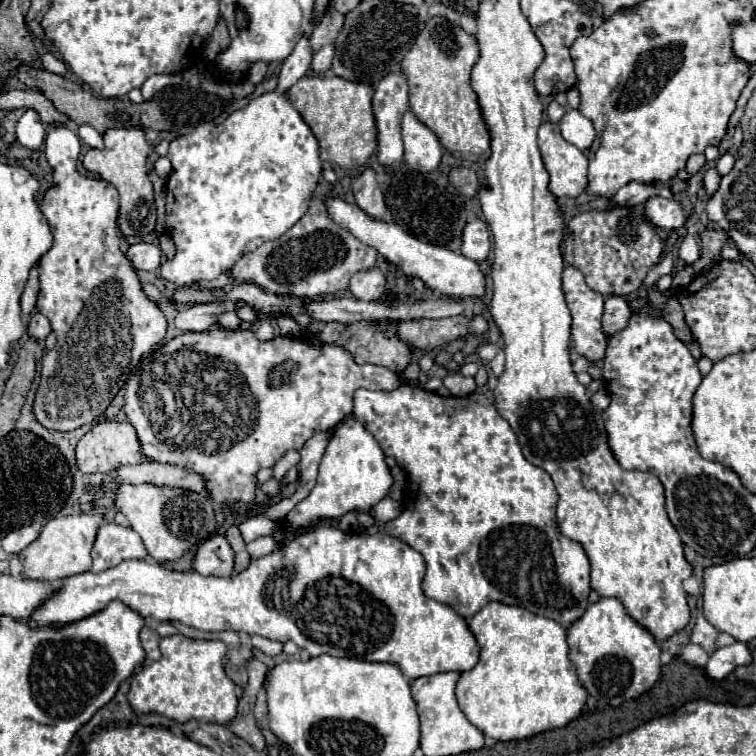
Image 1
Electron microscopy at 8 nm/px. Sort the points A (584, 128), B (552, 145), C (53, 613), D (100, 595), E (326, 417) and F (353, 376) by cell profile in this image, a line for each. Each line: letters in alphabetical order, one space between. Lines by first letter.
A
B
C D
E F

